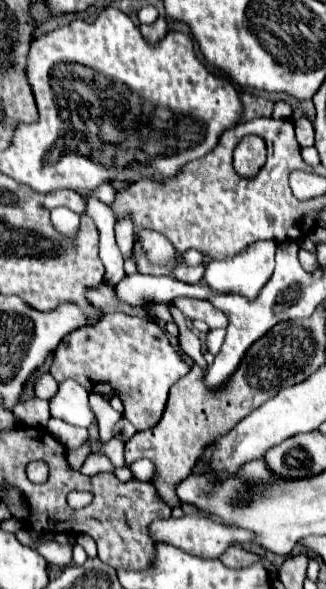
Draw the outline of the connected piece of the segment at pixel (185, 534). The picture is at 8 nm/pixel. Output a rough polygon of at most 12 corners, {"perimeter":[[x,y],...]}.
{"perimeter":[[211,518],[155,520],[151,540],[199,556],[221,556],[229,544],[253,544],[255,534]]}

